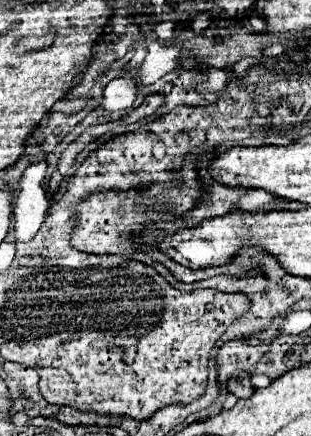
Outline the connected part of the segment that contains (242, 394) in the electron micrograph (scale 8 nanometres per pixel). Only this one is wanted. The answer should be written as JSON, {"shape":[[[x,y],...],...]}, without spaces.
{"shape":[[[239,372],[239,374],[231,376],[227,388],[229,388],[229,392],[235,394],[237,398],[249,398],[249,396],[255,392],[255,388],[253,388],[253,384],[251,384],[251,376],[245,374],[245,372]]]}

